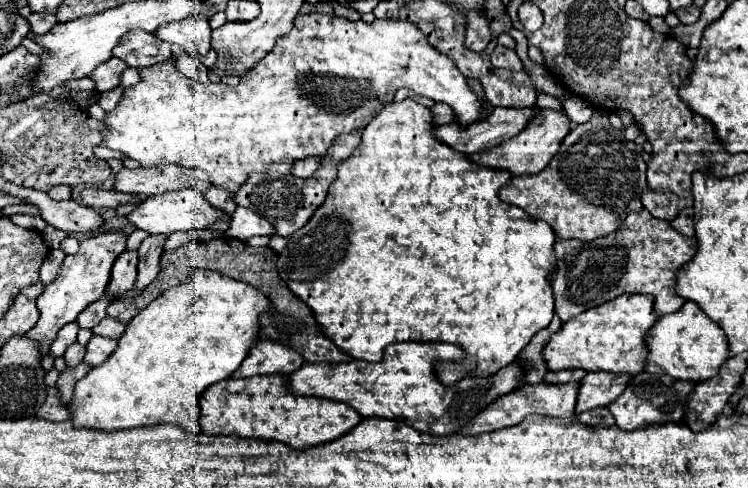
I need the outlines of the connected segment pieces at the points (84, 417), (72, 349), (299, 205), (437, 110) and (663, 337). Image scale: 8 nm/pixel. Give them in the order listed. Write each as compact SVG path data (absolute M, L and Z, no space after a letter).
M196 268L182 284L178 286L172 286L170 290L162 292L162 296L158 296L152 304L148 304L136 318L132 318L124 330L124 334L118 338L118 348L116 352L100 366L94 366L78 384L76 384L76 390L74 390L74 398L72 398L72 422L76 426L84 426L84 428L98 428L98 430L124 430L124 428L134 428L134 426L152 426L152 424L180 424L181 428L188 430L188 432L193 434L198 434L201 432L201 426L199 423L200 416L200 406L198 403L198 398L200 394L224 380L224 378L230 378L236 368L240 368L240 364L244 362L244 356L248 356L248 348L252 348L252 344L256 344L258 336L260 336L260 316L264 312L268 312L272 306L272 302L256 288L252 288L252 284L248 282L240 282L240 280L234 280L234 278L228 278L220 272L214 272L214 270L200 270Z
M72 344L72 346L68 346L68 350L64 352L64 358L66 358L66 364L68 366L76 366L76 364L80 364L82 360L84 360L84 354L86 354L86 348L82 346L82 344Z
M336 140L332 148L328 150L328 156L322 158L322 166L310 176L310 178L296 178L296 176L282 176L282 178L270 178L264 174L252 174L246 184L236 192L234 200L238 206L250 208L256 214L270 220L276 228L276 234L280 236L292 236L298 228L302 228L312 212L324 202L324 196L328 194L328 186L336 180L336 172L340 162L344 162L352 152L348 152L348 144L344 140Z
M434 104L432 106L432 114L434 114L434 120L436 120L436 126L444 126L444 124L452 124L452 122L458 122L456 120L456 114L454 110L448 106L448 104Z
M688 300L678 312L660 316L648 332L646 344L650 350L646 370L652 374L668 374L678 380L708 380L718 374L720 366L728 358L728 340L724 330L712 320L708 320L708 316L692 300Z

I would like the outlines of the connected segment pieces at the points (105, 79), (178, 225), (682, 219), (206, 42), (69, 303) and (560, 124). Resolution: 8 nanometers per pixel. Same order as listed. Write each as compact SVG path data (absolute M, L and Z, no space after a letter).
M110 58L108 62L100 64L100 66L90 74L90 78L96 82L96 88L98 88L100 92L112 90L112 88L118 86L118 76L120 76L120 72L122 72L124 68L126 68L126 64L124 64L122 60Z
M178 190L178 192L166 192L158 196L146 198L132 214L128 214L128 220L148 234L172 234L178 230L204 230L224 220L224 212L210 206L210 202L198 194L196 190Z
M684 208L678 218L674 218L672 226L678 232L684 232L684 236L694 236L694 208Z
M190 16L176 22L166 22L158 26L156 36L170 44L180 46L188 54L206 56L210 50L210 26L204 16Z
M110 230L104 232L96 238L86 238L80 242L80 250L76 254L68 254L62 262L62 268L56 276L54 282L50 282L44 292L38 296L36 306L40 310L40 320L36 322L36 326L28 332L28 336L32 336L34 340L38 340L40 348L44 352L48 352L50 342L56 338L58 330L68 324L74 322L78 318L78 314L92 302L96 302L104 292L106 286L110 282L110 272L112 272L112 264L118 258L118 254L126 248L126 234L122 230Z
M536 108L536 114L530 118L528 126L514 138L504 140L496 148L472 154L472 160L484 164L488 168L508 168L512 174L536 174L548 166L548 162L556 156L564 136L570 132L572 122L564 110L548 110Z

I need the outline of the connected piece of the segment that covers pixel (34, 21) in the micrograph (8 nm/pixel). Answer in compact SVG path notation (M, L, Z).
M30 14L28 18L34 34L46 34L54 24L58 24L54 14Z

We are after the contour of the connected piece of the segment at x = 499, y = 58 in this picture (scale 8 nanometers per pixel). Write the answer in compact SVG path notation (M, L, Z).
M496 46L496 50L492 52L492 64L496 68L522 70L522 62L520 62L518 54L512 48L506 48L506 46Z

